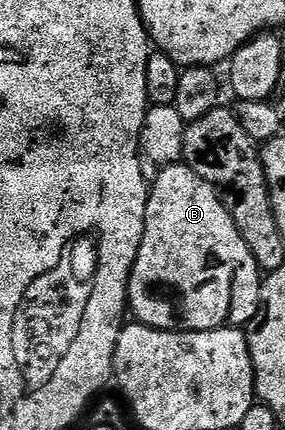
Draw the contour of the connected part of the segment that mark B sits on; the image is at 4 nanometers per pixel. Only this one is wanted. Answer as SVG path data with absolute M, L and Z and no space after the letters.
M178 164L167 166L156 171L157 179L152 179L149 187L149 199L147 200L147 212L145 213L145 227L143 228L143 240L139 244L139 256L135 260L135 268L131 272L129 281L128 309L131 311L138 323L142 326L150 326L156 330L224 330L226 328L245 328L249 321L257 314L261 307L261 283L263 281L262 271L257 268L255 256L251 256L251 248L239 236L239 228L235 228L235 220L227 212L227 208L221 202L216 190L203 176L196 174L190 166Z

